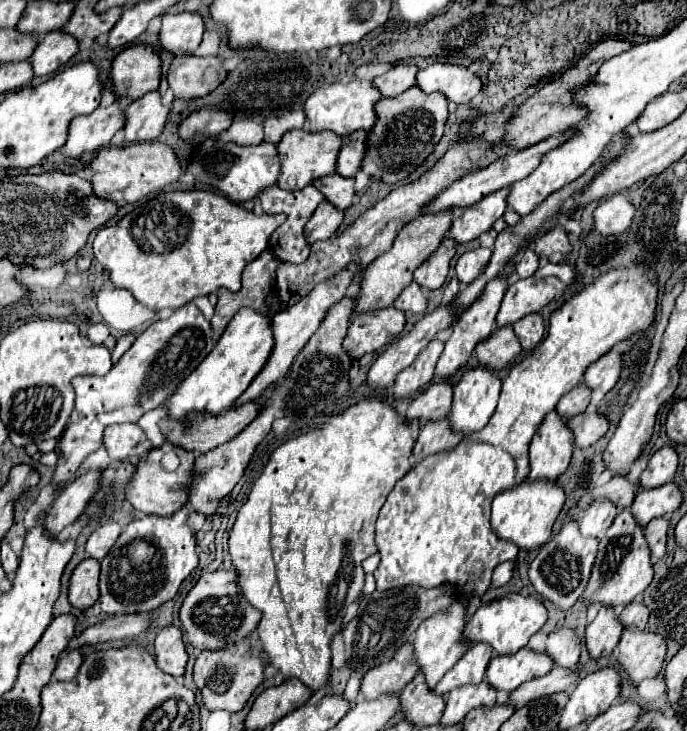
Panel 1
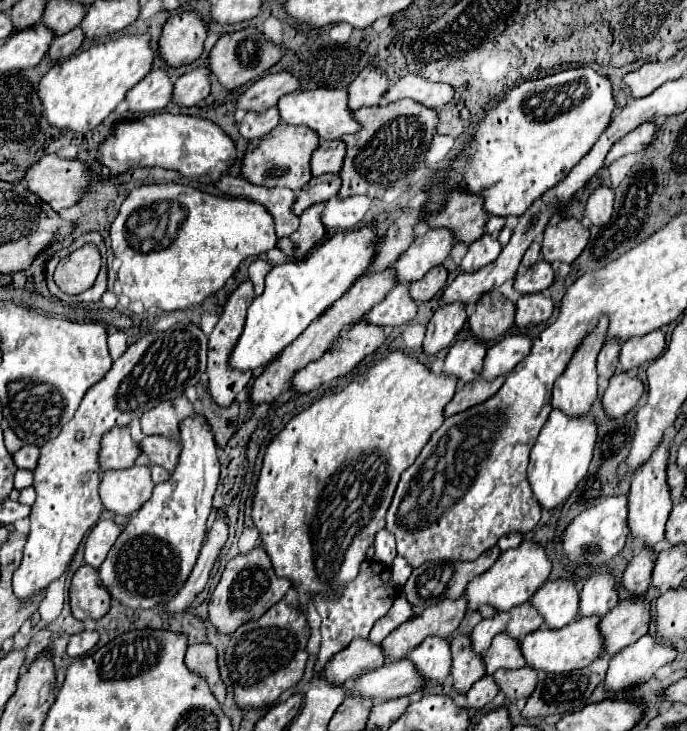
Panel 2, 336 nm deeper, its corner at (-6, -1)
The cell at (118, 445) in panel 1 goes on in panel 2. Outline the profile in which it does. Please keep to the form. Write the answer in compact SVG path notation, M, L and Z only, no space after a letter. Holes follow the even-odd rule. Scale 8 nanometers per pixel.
M146 436L140 442L140 448L150 458L152 464L164 466L172 474L172 470L176 468L178 456L180 456L180 442L162 438L162 436Z

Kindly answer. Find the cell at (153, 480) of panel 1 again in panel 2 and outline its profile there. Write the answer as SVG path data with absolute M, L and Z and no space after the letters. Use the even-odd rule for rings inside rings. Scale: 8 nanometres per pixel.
M134 464L126 470L102 472L100 498L106 510L130 516L152 496L152 488L154 482L150 478L150 468Z

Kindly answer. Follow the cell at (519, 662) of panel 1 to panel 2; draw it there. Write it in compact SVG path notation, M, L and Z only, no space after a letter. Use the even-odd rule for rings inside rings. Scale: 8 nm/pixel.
M588 616L588 618L578 618L558 630L552 630L546 626L542 626L540 630L534 630L520 642L526 664L542 672L568 672L568 670L590 666L596 658L604 654L604 638L600 638L598 624L600 624L600 618Z

